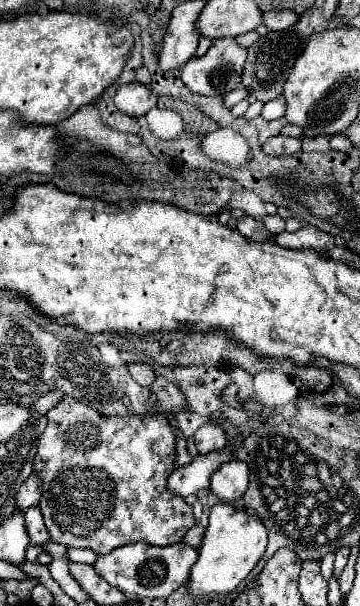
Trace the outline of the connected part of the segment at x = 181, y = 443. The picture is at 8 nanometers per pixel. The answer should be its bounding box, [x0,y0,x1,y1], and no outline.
[175,433,191,467]

